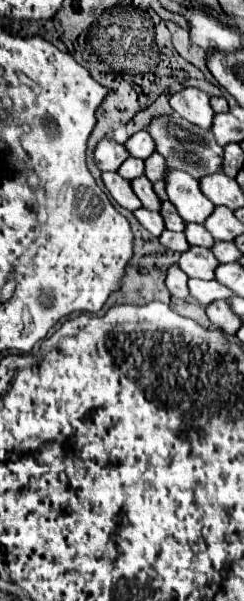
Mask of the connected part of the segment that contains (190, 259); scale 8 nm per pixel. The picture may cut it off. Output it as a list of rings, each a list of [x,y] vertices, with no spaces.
[[[190,247],[190,251],[180,255],[178,265],[182,267],[182,271],[188,277],[196,277],[196,279],[214,279],[214,271],[220,265],[218,259],[214,257],[214,253],[210,249],[202,249],[202,247]]]

